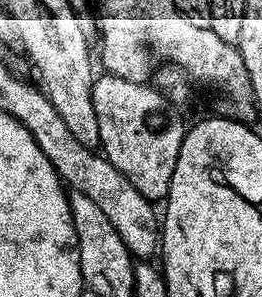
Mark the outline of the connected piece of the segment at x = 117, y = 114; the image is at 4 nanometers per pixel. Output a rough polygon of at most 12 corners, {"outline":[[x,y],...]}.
{"outline":[[103,75],[91,94],[103,156],[141,195],[169,191],[185,129],[150,129],[147,83]]}

